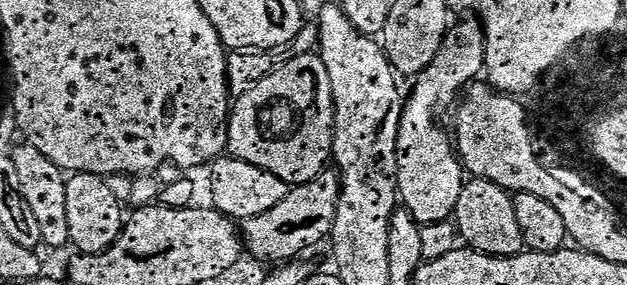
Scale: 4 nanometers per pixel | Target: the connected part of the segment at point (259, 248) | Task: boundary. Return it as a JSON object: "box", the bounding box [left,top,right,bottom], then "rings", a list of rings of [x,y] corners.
{"box":[240,169,340,264],"rings":[[[325,169],[323,172],[321,172],[318,177],[313,179],[308,184],[300,184],[295,185],[294,187],[291,187],[281,200],[281,202],[277,203],[274,208],[272,208],[270,211],[267,211],[266,213],[262,215],[258,215],[254,218],[249,218],[246,221],[243,221],[243,224],[241,225],[240,232],[242,235],[243,242],[250,246],[250,253],[256,257],[256,260],[262,262],[263,264],[271,264],[270,262],[278,262],[274,264],[284,264],[290,261],[293,261],[294,259],[297,259],[300,254],[316,245],[318,245],[323,239],[324,241],[331,235],[332,232],[332,226],[333,223],[336,221],[336,208],[337,208],[337,199],[340,196],[340,182],[339,182],[339,175],[333,170],[333,169]]]}

